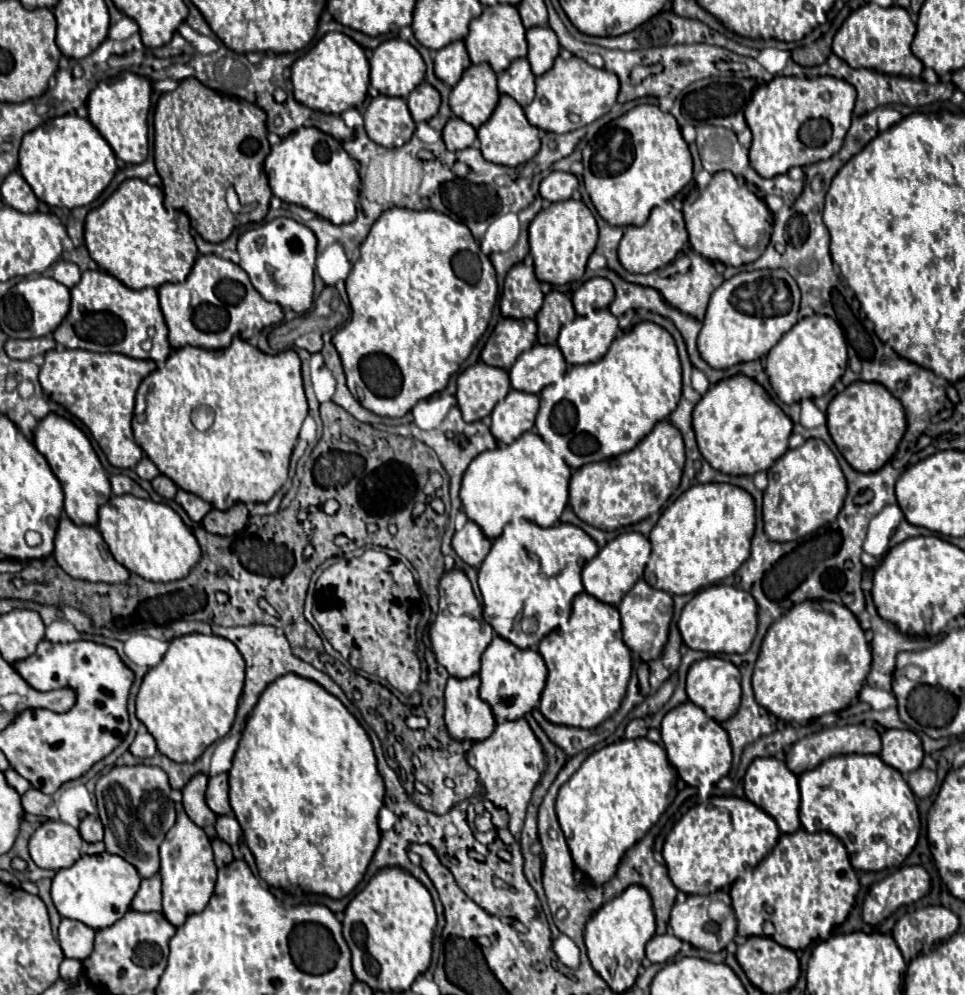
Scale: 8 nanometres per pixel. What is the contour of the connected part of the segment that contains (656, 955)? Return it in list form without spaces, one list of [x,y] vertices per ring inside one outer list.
[[[661,934],[653,936],[647,944],[647,960],[653,964],[663,964],[671,958],[675,958],[681,950],[681,940],[673,934]]]

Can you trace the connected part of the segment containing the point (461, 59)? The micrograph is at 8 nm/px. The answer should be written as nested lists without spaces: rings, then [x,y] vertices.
[[[461,40],[441,48],[435,56],[435,76],[439,76],[439,80],[443,80],[447,86],[455,86],[469,66],[471,60]]]

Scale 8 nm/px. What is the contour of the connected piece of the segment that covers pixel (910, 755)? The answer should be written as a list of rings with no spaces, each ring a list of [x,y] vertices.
[[[885,730],[883,736],[883,748],[881,748],[881,760],[899,770],[901,774],[909,774],[917,770],[923,762],[923,748],[921,740],[911,730]]]

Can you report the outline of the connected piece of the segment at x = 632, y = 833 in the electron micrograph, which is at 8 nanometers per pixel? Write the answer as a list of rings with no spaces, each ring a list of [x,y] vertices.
[[[637,738],[621,740],[593,752],[581,764],[581,768],[559,788],[555,802],[557,822],[567,840],[575,868],[581,870],[591,880],[591,884],[605,884],[607,880],[611,880],[611,876],[615,876],[619,860],[623,858],[623,852],[627,852],[631,844],[637,844],[647,834],[647,830],[661,818],[661,814],[673,802],[675,794],[677,772],[669,764],[667,754],[659,744],[647,738]]]

